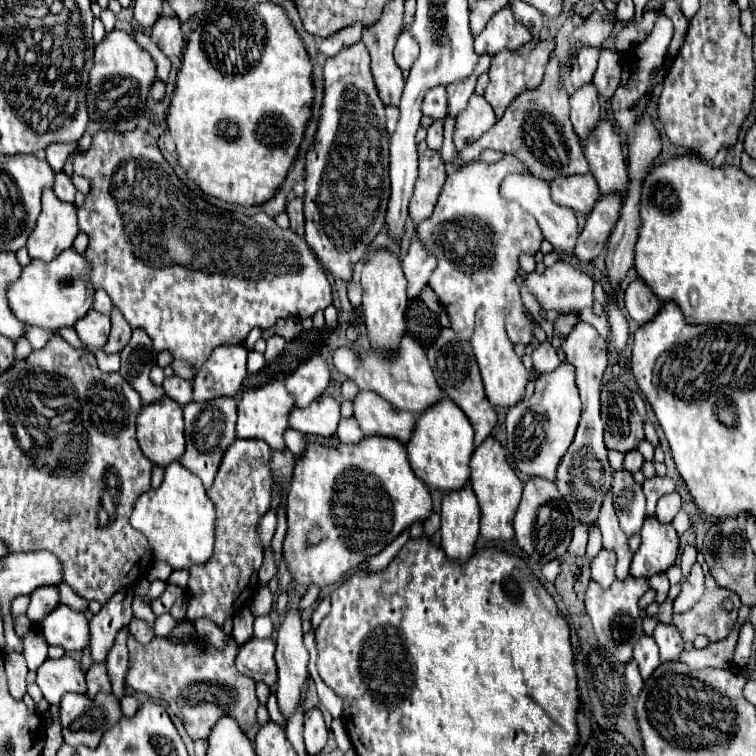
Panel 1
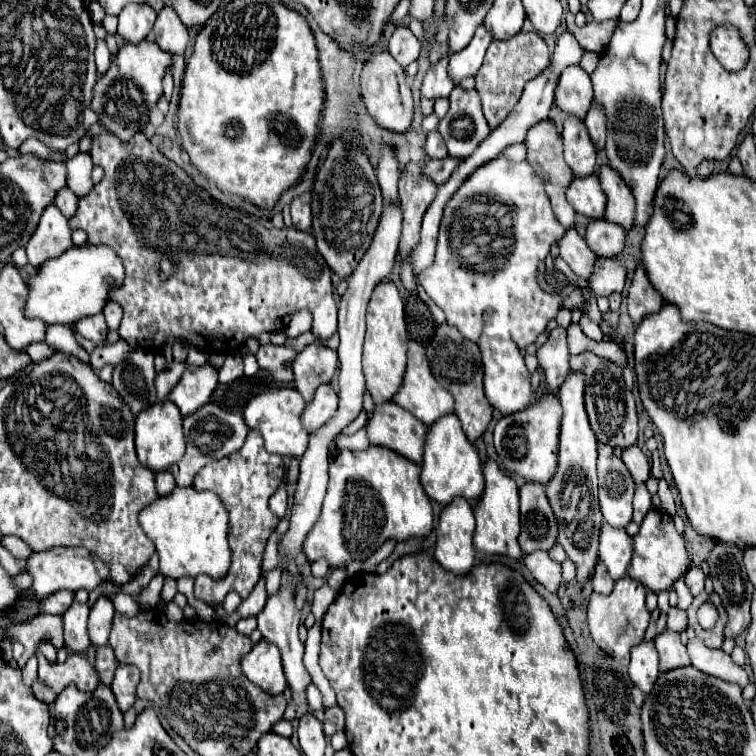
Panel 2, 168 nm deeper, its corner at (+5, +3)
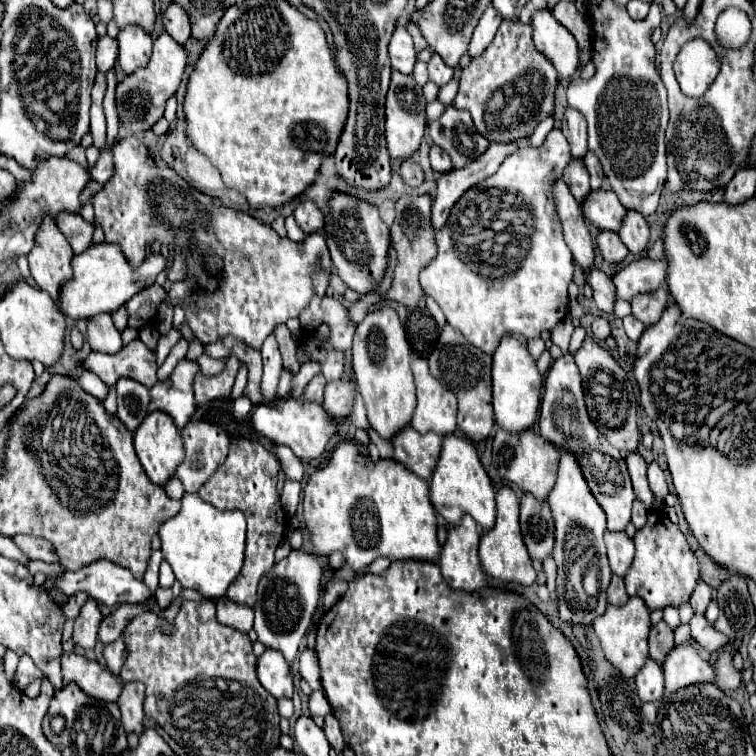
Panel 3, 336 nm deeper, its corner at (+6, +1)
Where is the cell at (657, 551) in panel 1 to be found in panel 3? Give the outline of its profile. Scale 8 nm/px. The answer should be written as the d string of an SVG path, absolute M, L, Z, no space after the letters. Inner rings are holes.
M651 510L647 524L637 530L633 540L635 558L625 576L627 594L643 598L649 610L663 610L665 606L681 606L687 602L699 580L699 564L679 526L663 510Z

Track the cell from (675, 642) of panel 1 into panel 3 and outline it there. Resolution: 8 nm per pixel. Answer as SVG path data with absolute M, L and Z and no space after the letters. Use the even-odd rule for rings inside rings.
M673 646L663 662L665 692L671 694L695 682L713 682L713 668L691 646Z

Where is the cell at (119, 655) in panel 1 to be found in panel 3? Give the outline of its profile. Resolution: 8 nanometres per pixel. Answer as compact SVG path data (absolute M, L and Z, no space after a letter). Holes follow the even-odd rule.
M141 682L123 684L117 704L121 710L121 724L127 732L141 734L143 730L143 698L145 686L141 686Z

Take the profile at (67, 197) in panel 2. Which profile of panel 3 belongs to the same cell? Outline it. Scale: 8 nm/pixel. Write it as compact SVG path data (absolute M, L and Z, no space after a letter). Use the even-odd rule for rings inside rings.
M63 210L63 214L59 214L59 218L57 218L57 226L69 240L75 254L81 254L85 248L91 246L93 226L89 222L85 222L79 214L69 214L67 210Z

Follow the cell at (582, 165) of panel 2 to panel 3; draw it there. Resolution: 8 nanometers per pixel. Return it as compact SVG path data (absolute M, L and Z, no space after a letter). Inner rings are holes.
M571 158L569 166L563 172L563 178L565 178L567 186L571 188L575 200L581 204L583 202L581 198L585 198L591 192L591 186L589 186L589 170L583 164L583 160L581 158Z

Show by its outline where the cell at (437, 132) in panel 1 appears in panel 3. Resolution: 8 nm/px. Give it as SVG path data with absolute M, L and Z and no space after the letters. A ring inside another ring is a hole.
M431 146L431 152L429 152L429 160L431 160L431 166L435 172L443 174L443 172L449 172L453 168L451 160L449 160L449 154L445 154L445 150L441 150L439 146Z

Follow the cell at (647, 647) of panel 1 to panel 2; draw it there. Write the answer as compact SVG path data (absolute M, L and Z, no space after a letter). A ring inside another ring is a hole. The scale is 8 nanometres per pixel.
M642 642L632 648L632 662L628 666L630 680L642 692L650 692L658 680L658 654L652 642Z

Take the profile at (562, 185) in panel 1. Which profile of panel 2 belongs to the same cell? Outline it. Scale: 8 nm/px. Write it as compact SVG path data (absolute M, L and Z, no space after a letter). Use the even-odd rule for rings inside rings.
M596 176L574 178L566 190L566 198L578 214L582 214L586 218L594 218L594 220L604 218L606 194Z

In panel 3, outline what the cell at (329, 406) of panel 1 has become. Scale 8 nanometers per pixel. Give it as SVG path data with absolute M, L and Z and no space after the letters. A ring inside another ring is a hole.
M347 380L329 382L325 386L323 406L329 416L337 416L337 418L347 416L351 404L353 404L353 386L349 386Z

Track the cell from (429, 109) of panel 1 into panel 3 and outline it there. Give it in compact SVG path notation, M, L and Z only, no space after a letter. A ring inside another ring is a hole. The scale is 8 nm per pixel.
M433 54L433 58L429 60L427 66L429 66L429 80L435 82L439 88L449 84L449 80L453 78L453 68L445 66L445 62L439 54Z

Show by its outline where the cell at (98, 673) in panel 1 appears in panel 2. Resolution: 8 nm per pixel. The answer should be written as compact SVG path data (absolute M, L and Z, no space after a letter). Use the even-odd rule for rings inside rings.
M110 644L100 646L100 648L96 650L96 670L98 670L98 676L100 676L102 684L106 684L106 686L110 684L110 680L112 680L116 668L118 668L118 660L116 660L116 656L114 656L112 646L110 646Z

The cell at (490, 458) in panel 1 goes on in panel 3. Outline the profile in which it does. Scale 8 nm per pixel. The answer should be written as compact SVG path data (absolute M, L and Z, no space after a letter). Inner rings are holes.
M509 486L497 488L495 500L497 500L495 526L485 530L481 534L481 542L479 542L481 564L483 564L483 568L489 576L493 576L501 582L519 582L523 586L531 586L535 582L537 574L531 566L531 558L527 554L527 548L525 548L521 532L519 532L519 500L517 500L515 492Z

